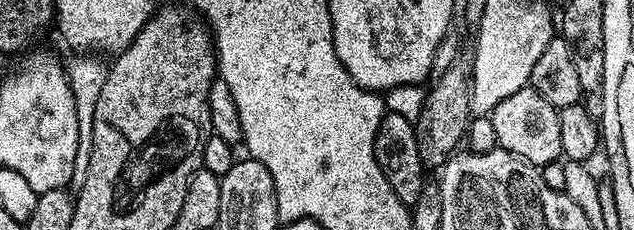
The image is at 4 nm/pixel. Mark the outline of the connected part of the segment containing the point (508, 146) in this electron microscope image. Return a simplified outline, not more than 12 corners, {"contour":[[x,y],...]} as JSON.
{"contour":[[527,86],[491,113],[498,145],[527,164],[560,160],[559,111]]}

